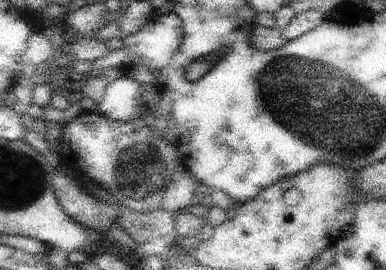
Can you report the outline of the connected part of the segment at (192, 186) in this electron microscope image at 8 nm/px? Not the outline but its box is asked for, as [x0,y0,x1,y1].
[161,165,200,213]

